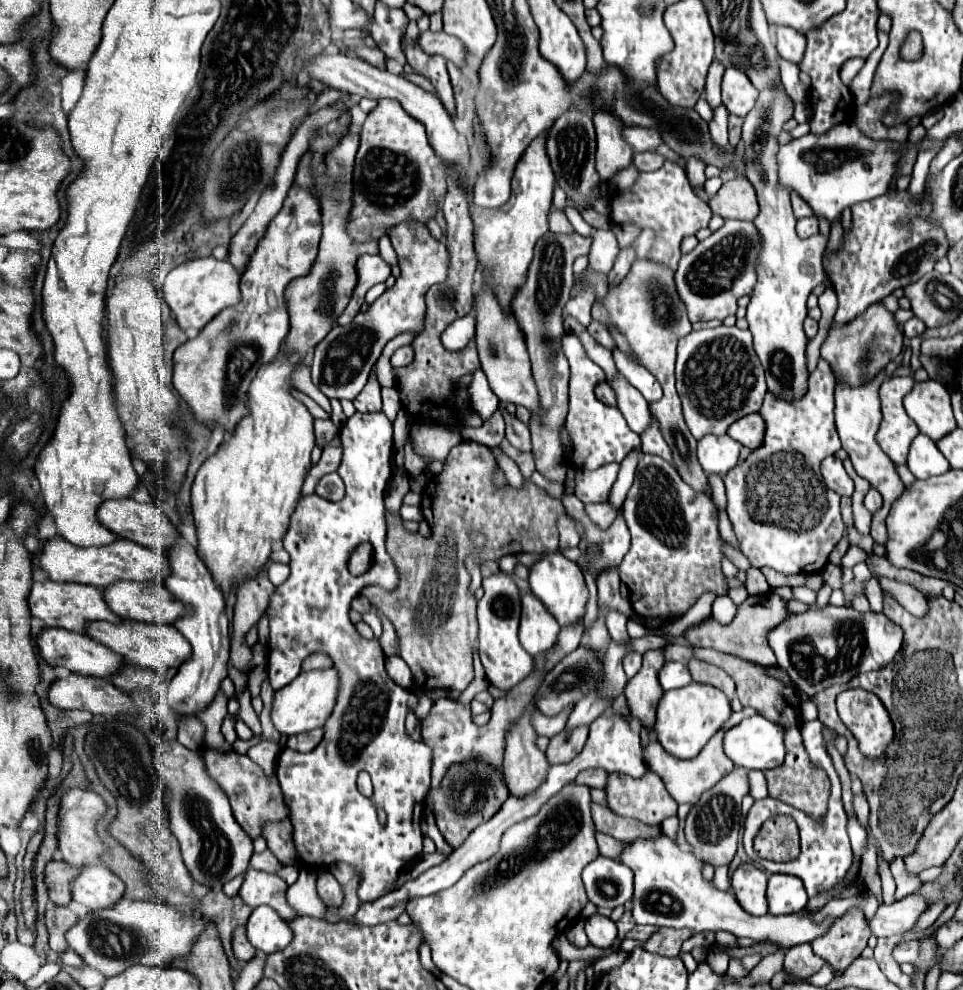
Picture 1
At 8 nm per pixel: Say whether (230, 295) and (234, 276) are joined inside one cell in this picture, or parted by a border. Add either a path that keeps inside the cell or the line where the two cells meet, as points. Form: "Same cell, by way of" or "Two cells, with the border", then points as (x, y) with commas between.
Same cell, by way of (226, 284)

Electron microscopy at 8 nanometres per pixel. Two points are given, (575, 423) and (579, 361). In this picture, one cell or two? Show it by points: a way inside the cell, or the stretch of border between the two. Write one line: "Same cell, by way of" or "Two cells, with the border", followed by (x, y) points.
Same cell, by way of (576, 393)

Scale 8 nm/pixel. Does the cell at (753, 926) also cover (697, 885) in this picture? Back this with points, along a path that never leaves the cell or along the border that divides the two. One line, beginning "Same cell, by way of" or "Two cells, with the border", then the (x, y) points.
Same cell, by way of (723, 907)

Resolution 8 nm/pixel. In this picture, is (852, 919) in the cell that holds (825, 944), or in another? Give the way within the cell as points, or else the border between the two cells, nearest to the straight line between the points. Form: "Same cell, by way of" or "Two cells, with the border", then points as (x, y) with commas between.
Same cell, by way of (836, 928)

